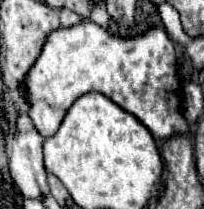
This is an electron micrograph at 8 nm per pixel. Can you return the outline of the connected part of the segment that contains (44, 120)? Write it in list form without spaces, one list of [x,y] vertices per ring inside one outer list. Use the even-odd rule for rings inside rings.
[[[84,19],[72,27],[52,31],[46,45],[26,75],[30,117],[42,137],[52,137],[72,103],[90,91],[98,91],[138,117],[156,139],[168,139],[188,131],[182,107],[172,107],[174,95],[180,93],[176,75],[174,45],[158,25],[136,37],[118,37],[108,29]]]

